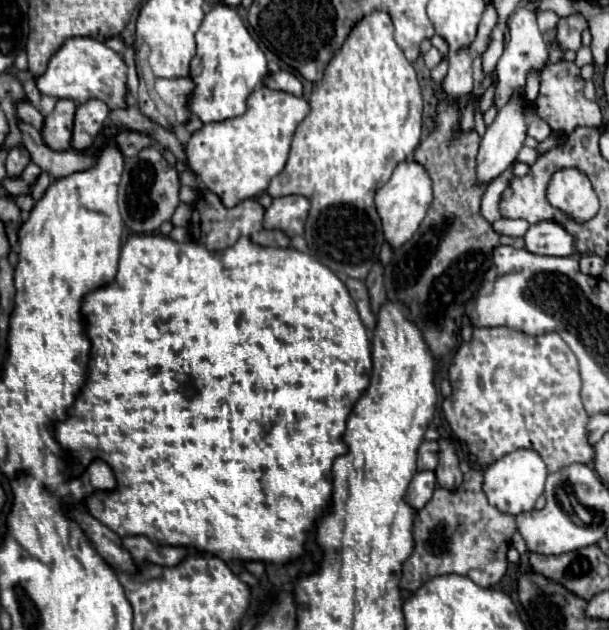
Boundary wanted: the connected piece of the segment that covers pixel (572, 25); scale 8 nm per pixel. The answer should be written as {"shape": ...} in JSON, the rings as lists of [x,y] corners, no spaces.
{"shape":[[[568,16],[568,18],[560,18],[558,26],[556,26],[556,42],[560,42],[560,46],[564,46],[564,50],[580,50],[582,46],[582,30],[588,28],[588,22],[584,16]]]}

